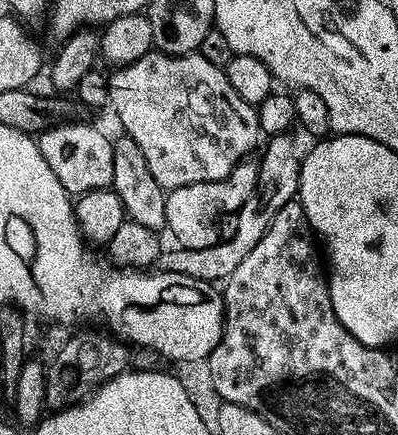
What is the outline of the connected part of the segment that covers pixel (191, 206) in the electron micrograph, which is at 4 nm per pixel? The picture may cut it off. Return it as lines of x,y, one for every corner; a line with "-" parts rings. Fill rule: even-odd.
248,157
229,172
225,179
213,181
215,187
198,187
198,185
185,185
172,191
167,191
165,201
166,230
171,231
174,241
180,247
189,249
205,249
221,239
221,233
215,228
215,222
222,215
234,216
235,203
239,199
247,199
253,193
258,181
259,164
254,158

